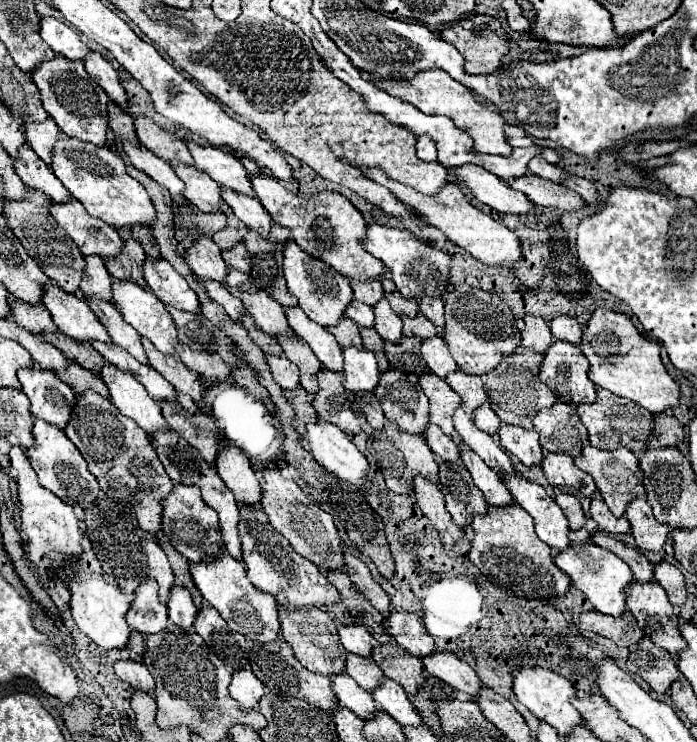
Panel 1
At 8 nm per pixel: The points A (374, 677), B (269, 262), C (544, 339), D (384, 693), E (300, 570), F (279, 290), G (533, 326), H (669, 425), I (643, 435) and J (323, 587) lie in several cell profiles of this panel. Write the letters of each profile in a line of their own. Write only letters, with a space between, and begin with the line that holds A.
A
B F
C G
D
E J
H
I

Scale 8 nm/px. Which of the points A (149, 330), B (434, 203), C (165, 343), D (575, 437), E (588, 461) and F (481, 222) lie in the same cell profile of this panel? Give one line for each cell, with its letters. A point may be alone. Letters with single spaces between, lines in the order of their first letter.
A C
B F
D
E

